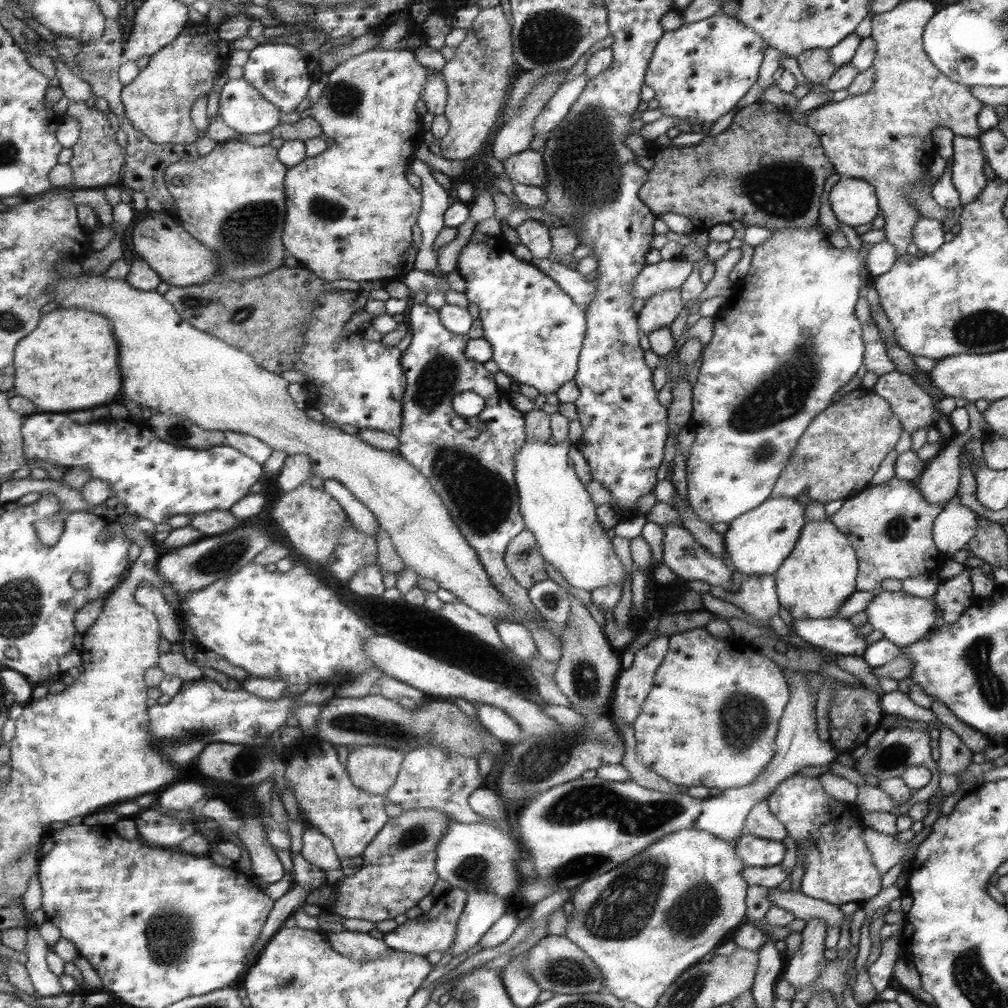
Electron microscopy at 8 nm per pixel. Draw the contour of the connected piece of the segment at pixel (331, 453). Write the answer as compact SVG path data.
M85 274L79 278L62 278L60 283L55 284L53 288L49 288L49 293L54 296L53 301L58 301L61 304L61 308L84 307L86 310L98 311L100 314L112 319L116 336L122 346L122 354L124 354L124 358L122 358L122 366L124 366L124 392L128 394L128 396L126 396L128 400L134 400L134 402L140 406L148 406L149 410L153 412L192 419L192 422L195 422L199 427L203 427L204 430L219 430L225 433L232 431L238 434L254 436L264 442L264 444L267 444L273 451L281 450L285 452L287 456L307 454L310 462L312 462L311 474L313 476L317 476L320 480L324 481L333 478L341 482L353 496L372 512L379 526L390 535L398 556L403 558L405 568L415 570L415 573L419 577L422 576L433 580L439 588L444 588L444 590L452 592L461 603L476 610L480 615L490 616L495 623L498 623L498 621L514 623L514 615L510 614L509 602L505 599L505 596L499 591L499 588L488 574L488 570L485 569L477 550L467 541L463 531L459 529L459 525L455 522L455 519L451 517L447 505L443 502L443 499L440 498L440 495L436 494L434 487L431 485L426 475L416 470L415 466L412 466L403 456L399 456L393 451L380 450L378 447L364 442L358 435L346 433L342 431L342 429L336 429L336 427L330 427L326 425L325 422L320 423L311 420L306 415L305 410L301 410L296 406L294 399L288 392L289 383L282 375L276 374L274 371L269 371L264 366L260 366L251 354L240 350L239 347L233 347L228 343L224 343L221 339L216 338L215 335L208 334L207 331L201 331L199 328L193 327L191 323L183 318L179 311L175 310L175 306L163 297L163 294L158 294L154 290L136 290L136 287L132 286L132 283L128 282L128 280L106 279L103 275L87 276Z

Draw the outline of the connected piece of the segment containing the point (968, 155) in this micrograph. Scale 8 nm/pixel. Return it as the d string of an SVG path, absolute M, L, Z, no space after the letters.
M954 135L952 180L960 194L960 207L976 201L987 188L984 154L978 137Z

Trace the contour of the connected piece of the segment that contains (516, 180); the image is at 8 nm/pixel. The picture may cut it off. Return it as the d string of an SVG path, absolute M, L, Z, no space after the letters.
M527 149L504 160L504 174L508 175L513 184L543 187L548 180L545 166L541 153Z

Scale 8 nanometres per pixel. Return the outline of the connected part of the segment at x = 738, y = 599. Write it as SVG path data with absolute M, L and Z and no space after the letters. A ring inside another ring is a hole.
M746 575L737 593L728 596L727 601L752 618L769 625L770 619L779 614L781 607L775 575Z

